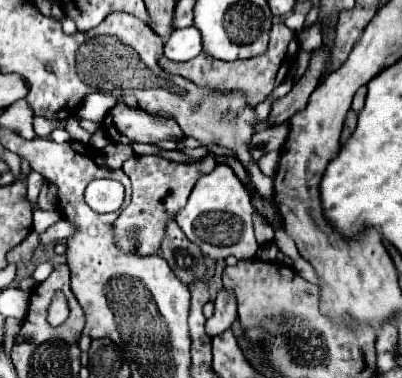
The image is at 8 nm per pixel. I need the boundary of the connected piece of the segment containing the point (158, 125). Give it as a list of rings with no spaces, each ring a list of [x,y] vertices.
[[[117,102],[111,108],[109,116],[105,116],[103,120],[103,128],[111,142],[121,144],[129,142],[153,144],[159,140],[173,140],[173,142],[183,140],[183,132],[179,124],[175,124],[173,120],[157,118],[141,108],[127,106],[125,102]]]

